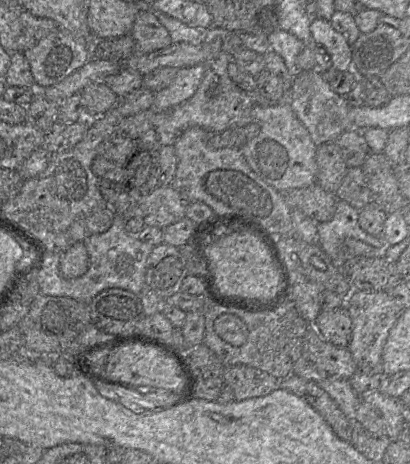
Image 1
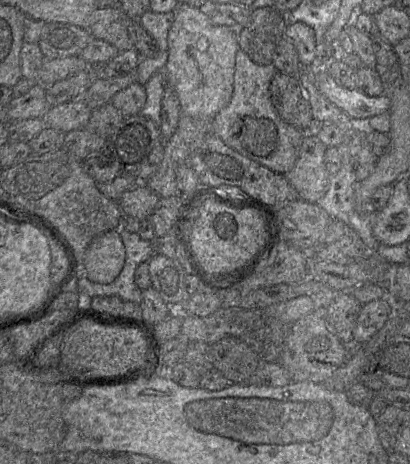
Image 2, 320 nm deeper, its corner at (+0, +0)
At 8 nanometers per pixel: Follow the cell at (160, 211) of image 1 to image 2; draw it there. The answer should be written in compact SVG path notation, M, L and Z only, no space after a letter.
M137 185L126 191L118 204L124 216L132 216L142 221L150 218L159 199L147 185Z

